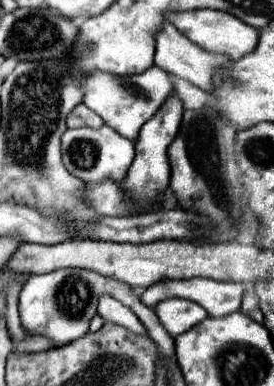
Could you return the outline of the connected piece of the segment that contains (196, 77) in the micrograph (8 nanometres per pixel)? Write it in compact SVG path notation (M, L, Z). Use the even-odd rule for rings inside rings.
M163 23L155 33L155 65L205 91L211 91L213 87L213 71L227 67L227 63L229 59L223 55L207 55L207 51L199 51L199 47L195 47L183 33L175 31L171 23Z

